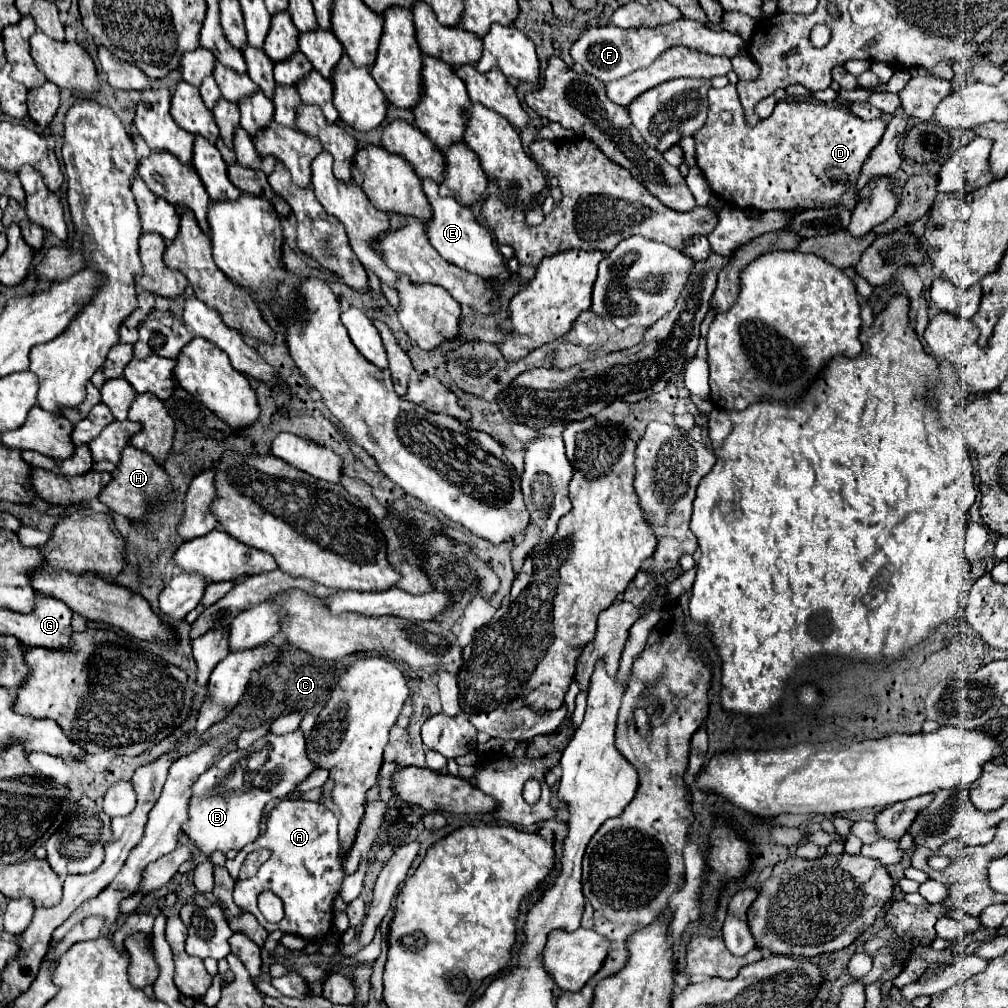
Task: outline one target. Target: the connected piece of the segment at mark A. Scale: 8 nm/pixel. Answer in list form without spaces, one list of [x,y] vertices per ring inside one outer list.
[[[283,798],[269,812],[265,826],[267,830],[239,854],[267,848],[271,856],[265,864],[261,864],[253,878],[235,882],[233,900],[245,912],[251,912],[267,932],[273,932],[275,924],[269,924],[257,910],[259,892],[271,890],[285,904],[285,918],[277,924],[277,928],[285,934],[295,934],[309,942],[319,942],[333,928],[333,900],[341,892],[341,882],[347,878],[337,836],[337,818],[319,802]]]

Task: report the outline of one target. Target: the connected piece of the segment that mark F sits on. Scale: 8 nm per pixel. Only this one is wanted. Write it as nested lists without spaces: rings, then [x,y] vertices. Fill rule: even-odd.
[[[677,20],[659,28],[627,28],[627,30],[617,26],[599,26],[585,30],[577,38],[577,42],[571,46],[571,58],[587,74],[599,78],[601,82],[607,82],[649,66],[661,52],[665,52],[671,46],[687,46],[703,54],[733,58],[741,54],[741,50],[747,46],[747,40],[743,40],[739,34],[733,32],[715,32],[697,20]]]

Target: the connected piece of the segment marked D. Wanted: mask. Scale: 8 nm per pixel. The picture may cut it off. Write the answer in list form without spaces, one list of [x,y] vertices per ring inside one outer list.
[[[727,84],[723,88],[711,88],[709,90],[709,118],[705,122],[703,128],[699,128],[693,138],[695,138],[695,160],[697,160],[697,166],[701,168],[701,172],[705,174],[711,190],[727,204],[733,204],[737,208],[753,208],[753,210],[759,210],[759,212],[769,212],[769,210],[811,210],[815,206],[837,206],[841,196],[847,194],[847,192],[853,192],[855,186],[857,186],[857,180],[861,176],[861,168],[865,164],[865,160],[869,158],[871,150],[879,144],[881,136],[885,132],[885,122],[875,118],[875,120],[861,120],[857,118],[855,114],[851,114],[847,108],[843,106],[827,106],[827,104],[815,104],[815,102],[803,102],[803,100],[781,100],[777,102],[773,114],[769,118],[765,118],[759,126],[747,126],[745,120],[743,120],[743,114],[741,114],[741,108],[739,108],[739,96],[737,96],[737,90],[733,84]]]

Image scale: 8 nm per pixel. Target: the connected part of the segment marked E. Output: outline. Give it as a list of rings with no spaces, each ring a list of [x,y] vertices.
[[[421,180],[423,182],[423,192],[431,204],[431,218],[425,222],[427,226],[427,238],[431,242],[431,246],[445,258],[449,260],[451,264],[459,266],[459,268],[465,268],[467,272],[473,272],[473,274],[479,274],[481,278],[499,278],[499,280],[507,280],[509,278],[509,272],[503,264],[503,256],[495,250],[493,246],[493,238],[489,234],[487,228],[483,228],[473,212],[459,204],[455,198],[449,198],[449,196],[441,196],[439,194],[439,186],[433,182],[433,180]]]

